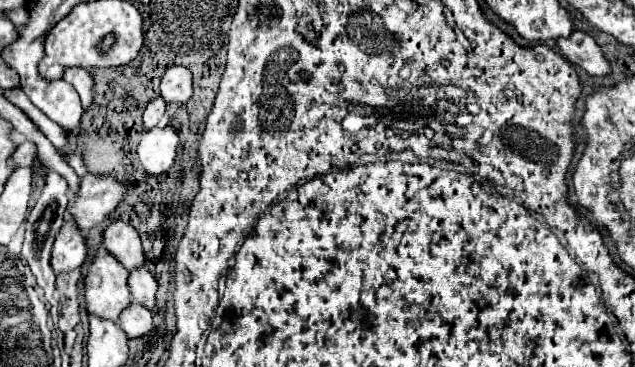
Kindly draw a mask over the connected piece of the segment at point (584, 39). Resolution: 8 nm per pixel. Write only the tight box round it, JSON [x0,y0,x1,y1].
[555,30,609,76]

